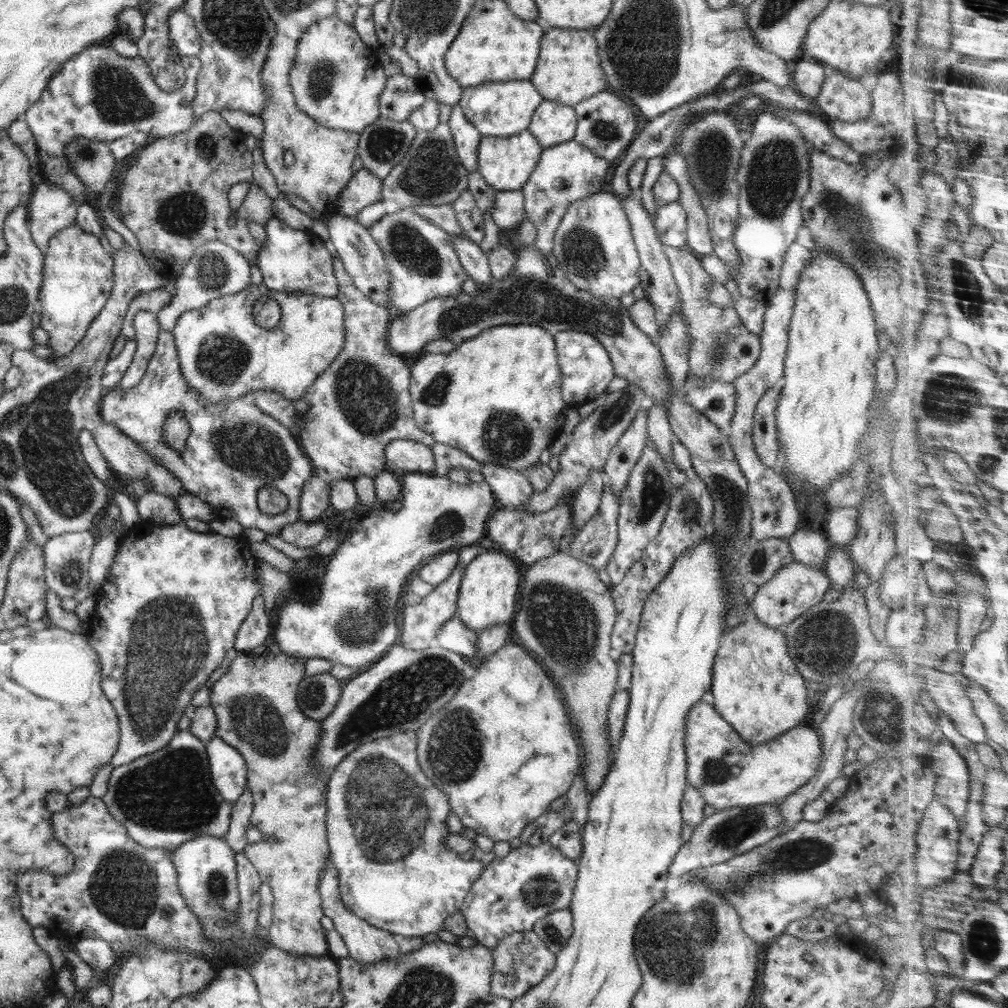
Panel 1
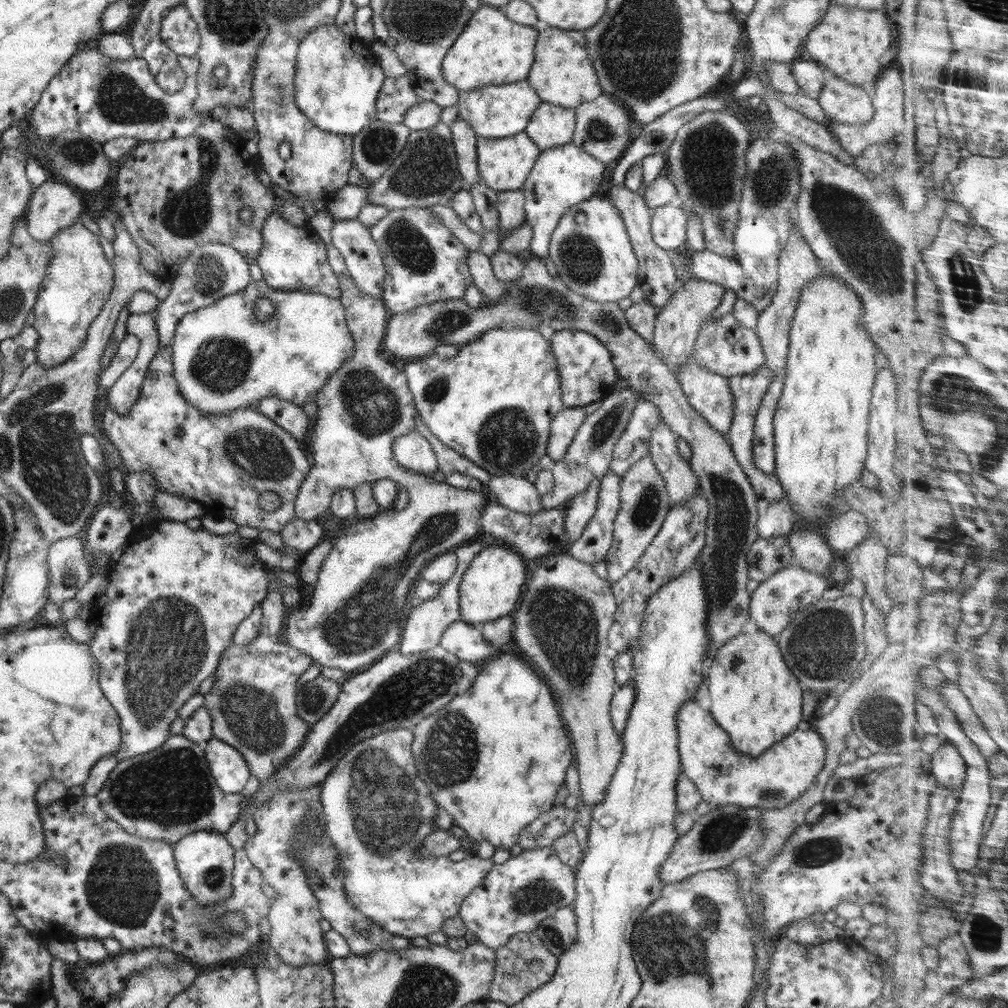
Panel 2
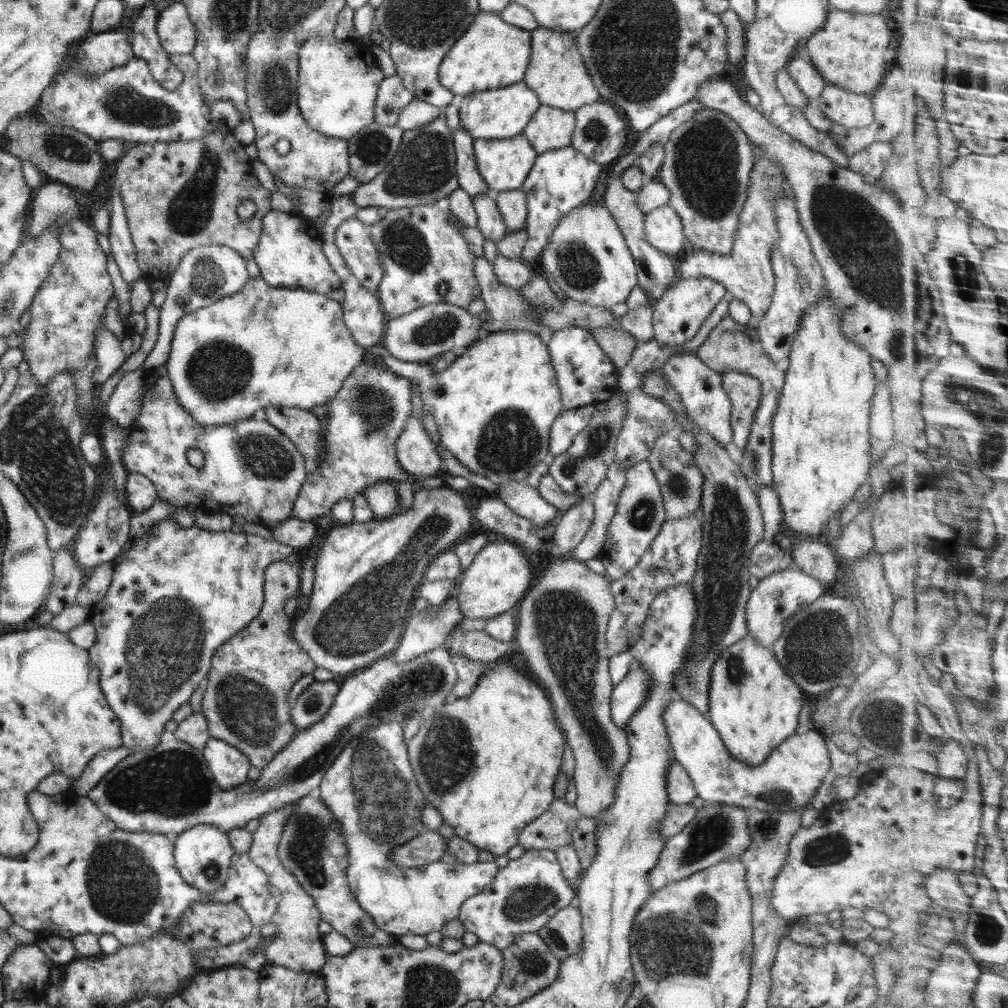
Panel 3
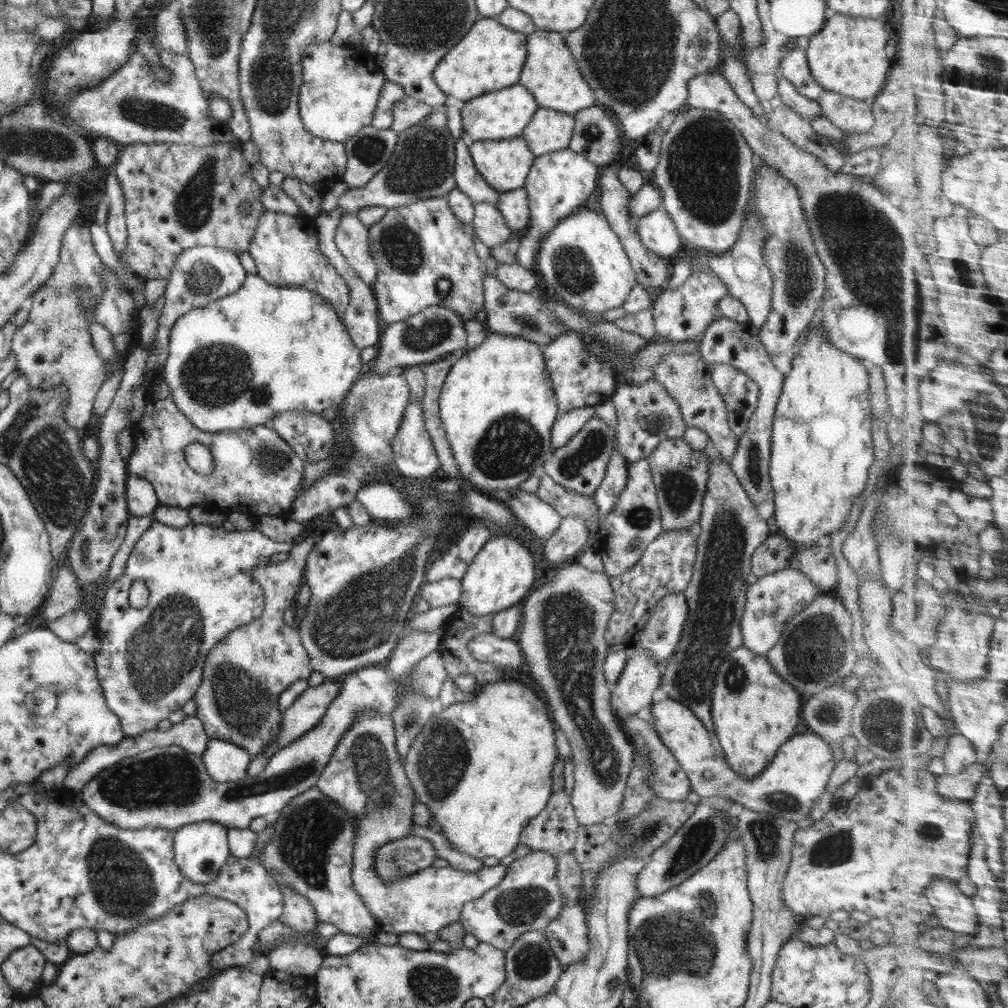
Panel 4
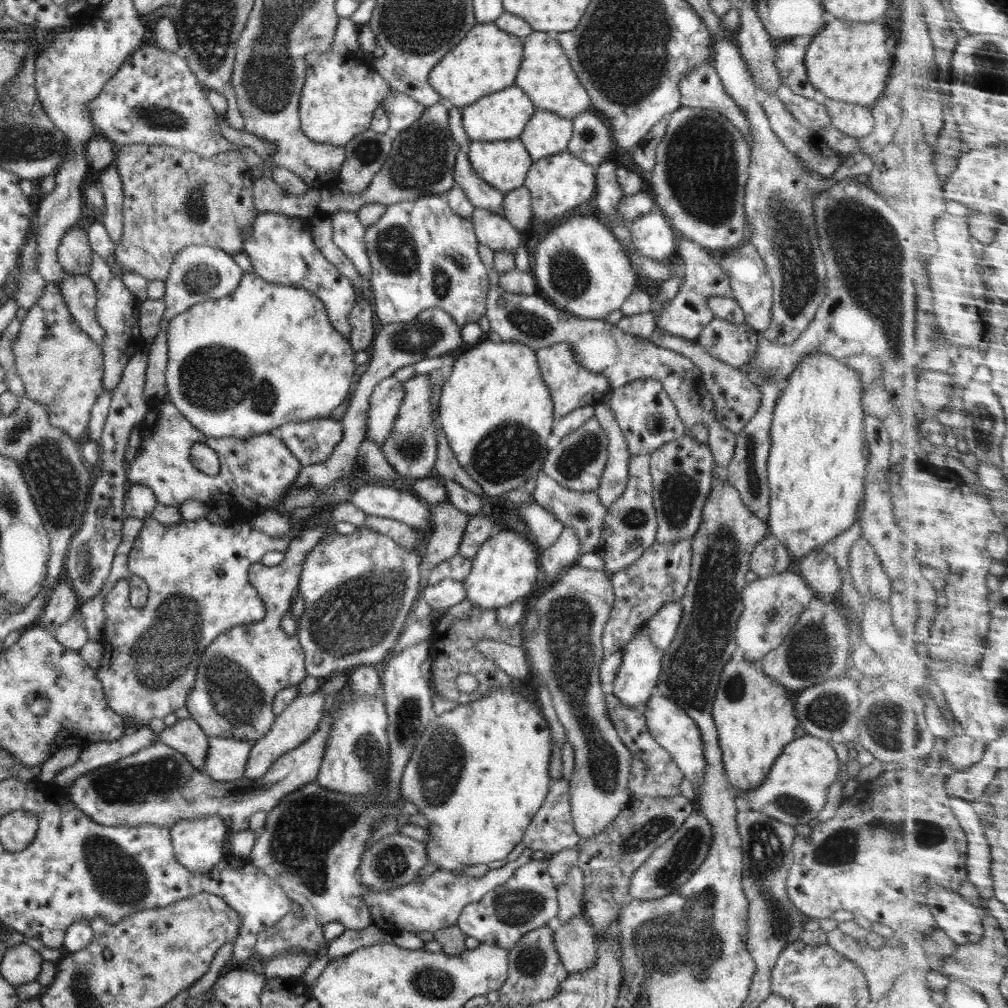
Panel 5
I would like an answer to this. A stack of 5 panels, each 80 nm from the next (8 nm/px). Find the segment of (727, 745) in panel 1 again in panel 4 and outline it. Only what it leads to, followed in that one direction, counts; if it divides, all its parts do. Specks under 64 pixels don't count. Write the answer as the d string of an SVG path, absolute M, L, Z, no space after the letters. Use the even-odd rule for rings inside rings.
M670 697L652 703L651 718L654 730L680 764L690 781L691 790L702 798L728 798L753 812L762 812L780 816L792 822L798 822L811 816L814 803L820 799L834 770L833 750L820 736L807 731L792 736L782 744L770 765L756 777L744 779L734 773L724 758L718 742L712 739L701 720L683 704Z

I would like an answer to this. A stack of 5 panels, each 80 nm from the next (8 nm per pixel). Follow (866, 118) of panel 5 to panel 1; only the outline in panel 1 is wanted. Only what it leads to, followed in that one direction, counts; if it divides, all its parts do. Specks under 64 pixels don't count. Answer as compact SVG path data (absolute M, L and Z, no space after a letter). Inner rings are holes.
M835 70L828 71L815 100L828 121L858 122L873 109L871 93L864 89L859 79Z

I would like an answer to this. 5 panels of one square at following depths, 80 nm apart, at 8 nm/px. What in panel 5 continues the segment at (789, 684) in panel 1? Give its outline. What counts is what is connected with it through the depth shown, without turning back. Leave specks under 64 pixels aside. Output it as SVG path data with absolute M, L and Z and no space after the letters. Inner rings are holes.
M735 653L735 656L724 665L711 713L718 732L718 742L728 786L748 793L766 779L774 761L782 753L782 749L796 736L794 729L798 726L799 720L795 714L793 697L794 692L786 690L779 682L772 680L759 669L756 662L745 660L741 653Z

